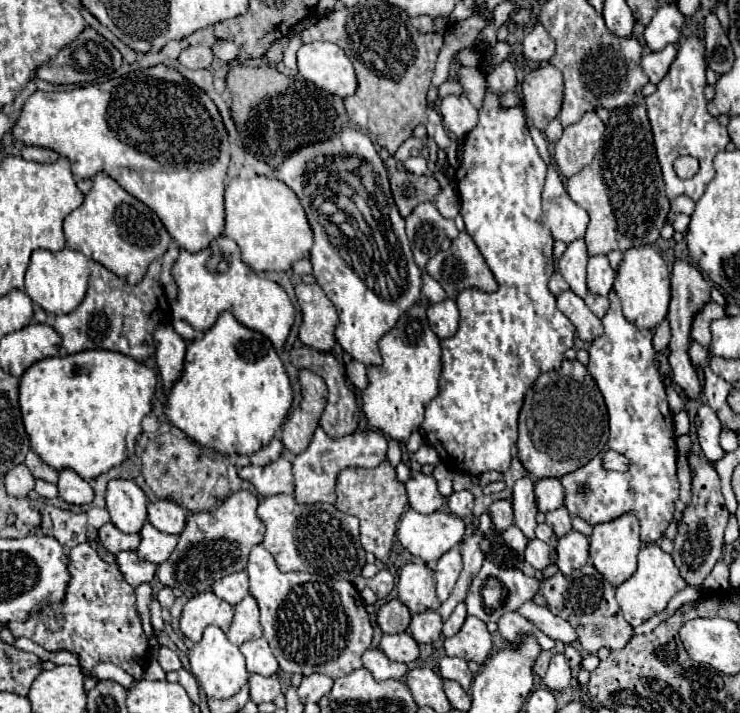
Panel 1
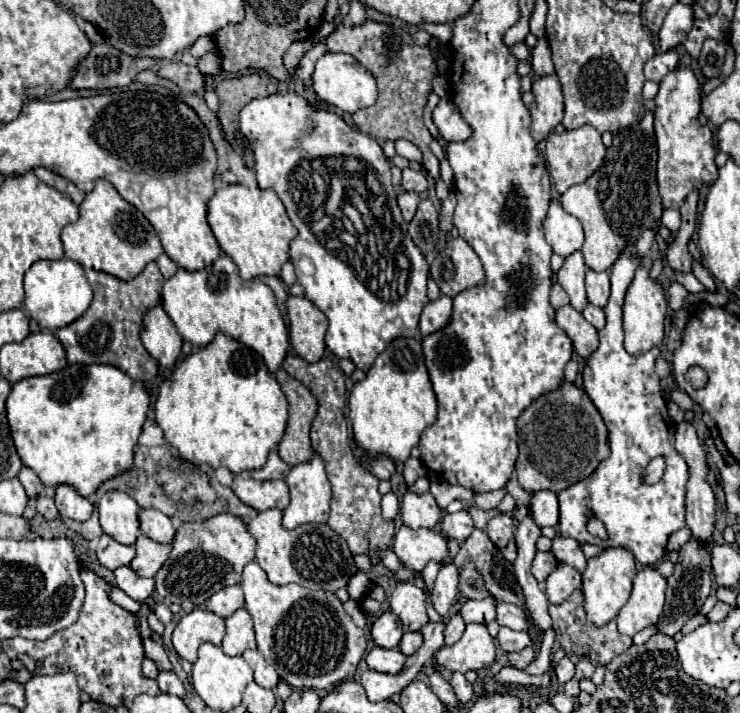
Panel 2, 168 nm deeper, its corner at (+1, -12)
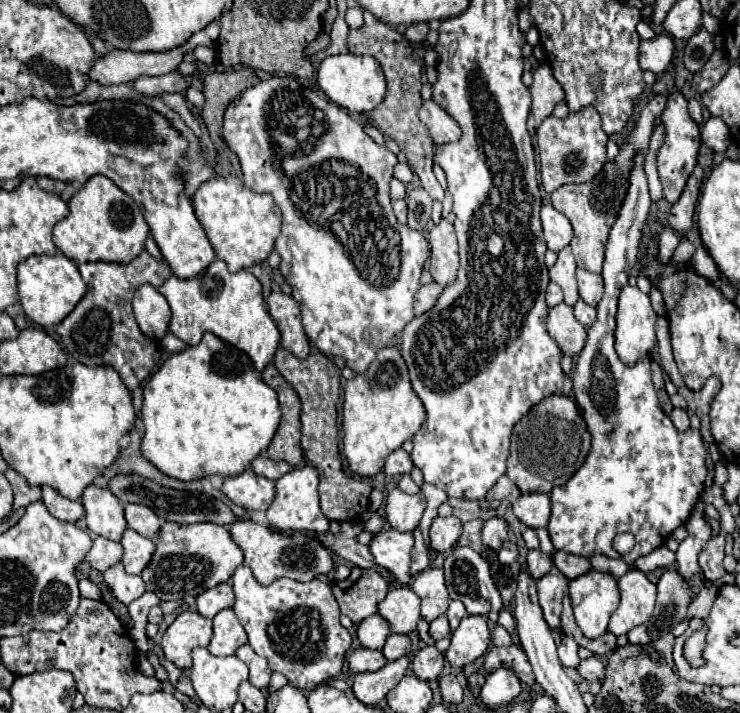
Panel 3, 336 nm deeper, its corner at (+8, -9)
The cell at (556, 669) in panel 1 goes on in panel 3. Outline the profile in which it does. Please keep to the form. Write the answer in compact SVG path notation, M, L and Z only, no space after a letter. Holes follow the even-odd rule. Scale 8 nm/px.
M563 633L561 635L561 643L559 643L559 661L561 661L561 665L565 665L565 667L577 667L581 663L577 651L579 651L577 641L573 641L573 637Z

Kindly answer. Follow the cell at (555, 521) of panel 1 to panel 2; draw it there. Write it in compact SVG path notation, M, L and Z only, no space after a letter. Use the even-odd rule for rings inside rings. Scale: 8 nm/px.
M558 534L552 540L552 554L558 558L558 562L566 562L580 572L586 568L586 558L580 550L580 544L576 544L576 540L572 540L572 538Z

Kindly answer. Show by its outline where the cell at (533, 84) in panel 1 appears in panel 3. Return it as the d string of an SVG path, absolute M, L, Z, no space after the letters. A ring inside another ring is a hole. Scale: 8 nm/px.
M541 63L533 73L533 85L529 87L533 95L533 105L529 113L529 133L535 135L537 127L543 123L545 117L549 117L557 103L565 99L565 91L561 89L559 81L553 77L551 65Z

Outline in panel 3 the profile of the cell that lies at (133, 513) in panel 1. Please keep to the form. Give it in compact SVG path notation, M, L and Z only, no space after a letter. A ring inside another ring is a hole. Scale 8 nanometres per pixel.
M89 485L81 497L85 507L87 529L93 535L107 537L111 541L119 541L123 531L127 529L123 505L107 487Z

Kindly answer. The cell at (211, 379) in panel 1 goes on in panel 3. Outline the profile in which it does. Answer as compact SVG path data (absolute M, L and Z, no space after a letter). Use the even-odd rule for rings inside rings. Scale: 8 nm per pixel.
M205 333L201 343L171 355L143 387L145 433L141 453L161 473L195 481L209 475L235 477L263 453L279 427L277 393L263 383L251 359Z

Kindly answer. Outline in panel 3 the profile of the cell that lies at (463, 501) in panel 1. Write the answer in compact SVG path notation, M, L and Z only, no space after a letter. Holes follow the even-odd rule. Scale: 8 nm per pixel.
M435 517L429 529L429 549L435 553L445 553L457 545L457 539L461 537L461 521L451 517Z

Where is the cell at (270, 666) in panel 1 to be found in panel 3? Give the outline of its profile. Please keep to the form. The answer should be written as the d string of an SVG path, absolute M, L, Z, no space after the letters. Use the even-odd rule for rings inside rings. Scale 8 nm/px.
M241 645L237 649L237 657L249 667L249 683L257 689L265 689L271 679L271 669L267 665L267 659L257 655L249 645Z

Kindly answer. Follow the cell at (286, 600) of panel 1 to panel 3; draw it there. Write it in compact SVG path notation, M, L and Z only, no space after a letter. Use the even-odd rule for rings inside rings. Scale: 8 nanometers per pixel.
M241 565L233 573L231 583L233 583L233 593L235 593L233 611L249 635L251 649L269 661L271 671L283 673L291 685L295 685L297 689L305 689L305 691L313 691L323 681L337 677L341 673L345 651L351 647L351 635L339 623L339 605L331 593L329 583L319 581L319 579L301 583L289 577L281 577L265 587L255 581L247 565Z

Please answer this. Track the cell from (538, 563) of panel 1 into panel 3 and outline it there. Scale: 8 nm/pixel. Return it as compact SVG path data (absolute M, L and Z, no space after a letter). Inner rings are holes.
M539 549L527 553L527 565L529 565L529 573L531 573L533 579L541 579L543 575L547 575L553 569L551 557L541 553Z

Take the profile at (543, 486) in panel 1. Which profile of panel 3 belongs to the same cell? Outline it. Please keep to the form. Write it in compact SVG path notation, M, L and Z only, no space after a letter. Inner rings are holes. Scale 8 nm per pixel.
M523 493L513 503L513 513L527 527L533 527L533 529L547 527L549 517L551 517L549 495L545 495L545 493Z

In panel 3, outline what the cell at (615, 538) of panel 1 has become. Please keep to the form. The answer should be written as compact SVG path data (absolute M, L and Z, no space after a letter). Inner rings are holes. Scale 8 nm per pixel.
M589 571L569 583L569 597L581 633L597 639L607 631L609 617L619 605L617 579L609 573Z

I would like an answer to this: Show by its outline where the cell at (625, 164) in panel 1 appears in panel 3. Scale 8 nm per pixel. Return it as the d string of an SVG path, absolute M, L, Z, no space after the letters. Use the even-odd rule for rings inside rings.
M655 95L641 111L641 117L633 129L633 133L629 135L627 143L621 147L615 163L607 163L603 167L603 171L599 175L595 175L591 181L581 183L581 185L563 185L557 191L551 193L551 203L557 211L561 211L573 225L573 239L571 239L571 249L577 261L577 267L587 269L591 273L601 273L601 265L603 265L603 255L605 255L605 243L607 243L607 235L609 229L617 217L617 211L621 207L621 201L625 197L625 191L629 187L629 171L633 167L633 155L637 151L645 153L647 145L649 145L649 137L655 125L655 119L663 113L667 105L667 95Z

